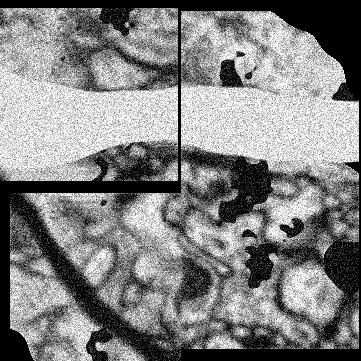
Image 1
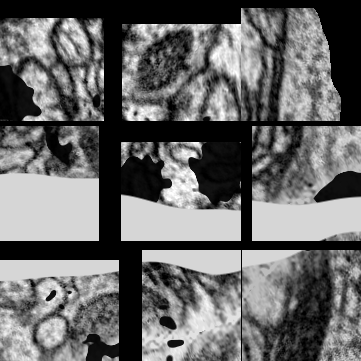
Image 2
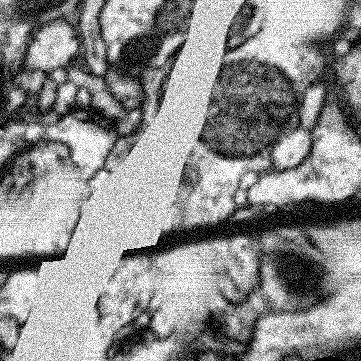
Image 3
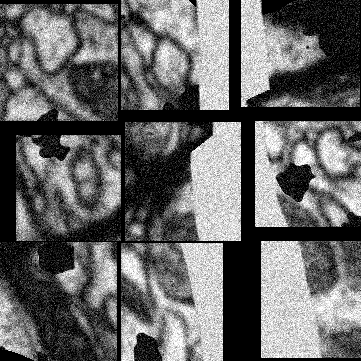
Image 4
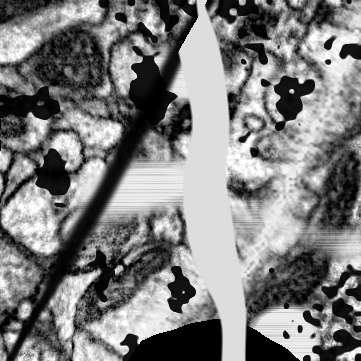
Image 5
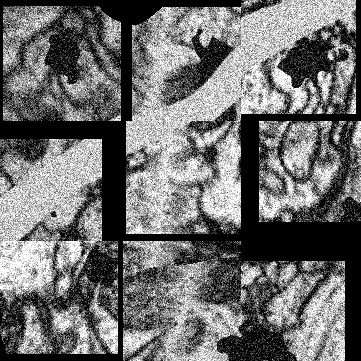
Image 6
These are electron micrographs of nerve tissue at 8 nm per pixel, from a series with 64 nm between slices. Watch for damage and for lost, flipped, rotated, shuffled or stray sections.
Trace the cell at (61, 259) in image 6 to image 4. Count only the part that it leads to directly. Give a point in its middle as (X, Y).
(335, 213)

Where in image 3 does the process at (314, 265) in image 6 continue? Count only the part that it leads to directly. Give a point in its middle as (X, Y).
(31, 81)

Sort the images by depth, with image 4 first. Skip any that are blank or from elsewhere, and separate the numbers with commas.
4, 2, 5, 3, 1, 6

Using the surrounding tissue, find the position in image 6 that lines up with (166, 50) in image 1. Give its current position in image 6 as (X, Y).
(333, 288)

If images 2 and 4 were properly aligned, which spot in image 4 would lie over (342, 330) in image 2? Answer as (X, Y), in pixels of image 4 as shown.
(0, 306)

